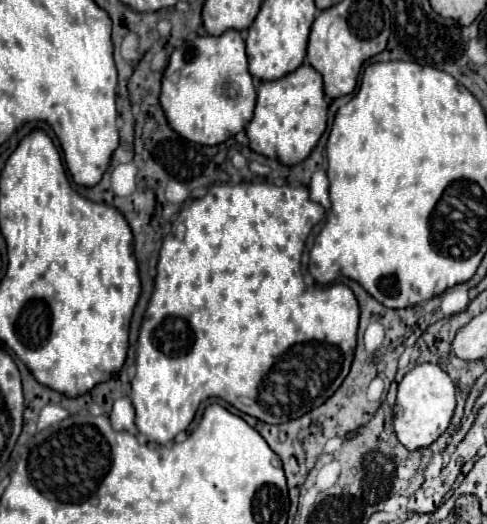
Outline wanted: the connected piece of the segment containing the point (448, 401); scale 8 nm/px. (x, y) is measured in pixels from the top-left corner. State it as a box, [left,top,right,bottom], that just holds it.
[393,363,455,451]

